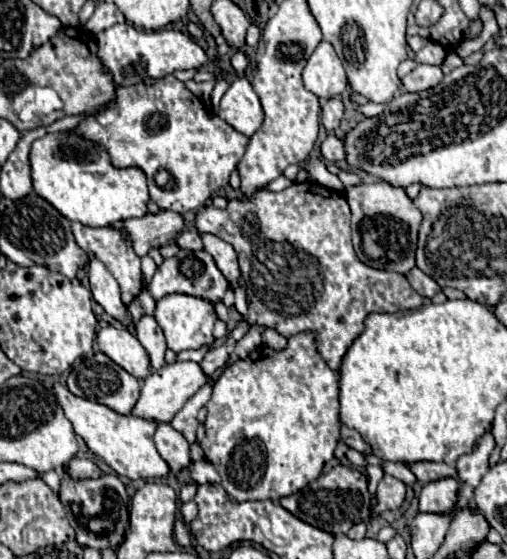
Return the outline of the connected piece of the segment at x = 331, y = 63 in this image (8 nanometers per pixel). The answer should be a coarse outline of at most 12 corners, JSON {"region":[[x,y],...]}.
{"region":[[322,41],[302,81],[322,99],[346,91],[348,79],[334,47]]}

